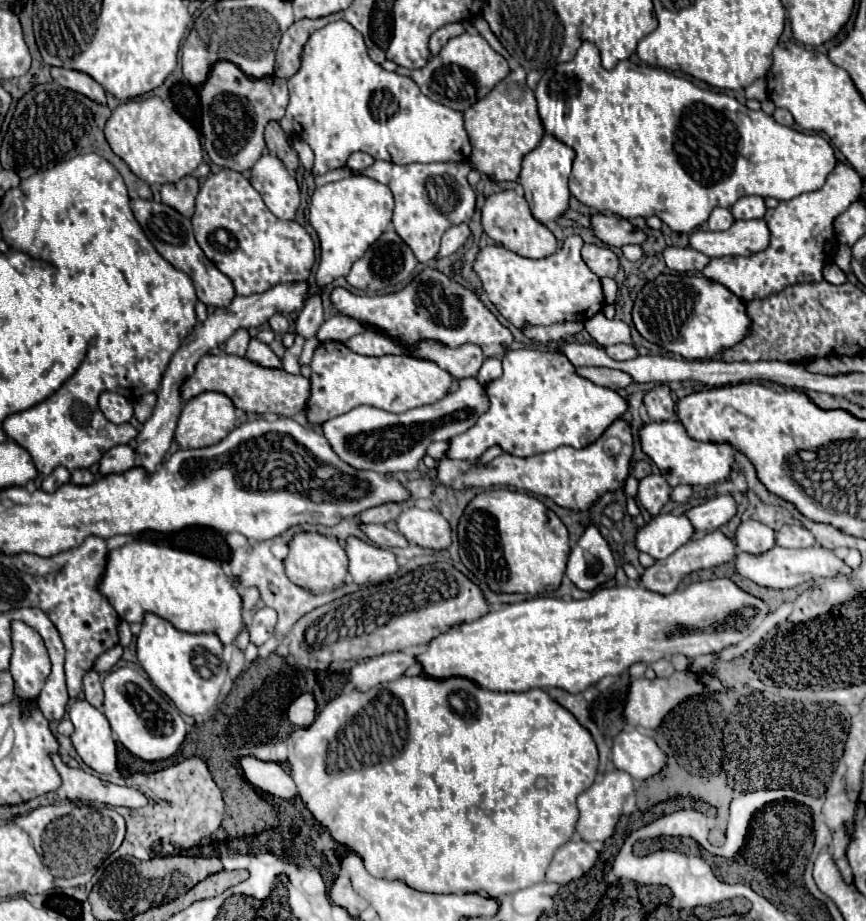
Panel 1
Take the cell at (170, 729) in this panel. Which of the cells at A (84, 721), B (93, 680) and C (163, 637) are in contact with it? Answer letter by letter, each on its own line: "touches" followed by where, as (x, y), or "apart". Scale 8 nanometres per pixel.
A: touches (109, 726)
B: touches (103, 695)
C: touches (162, 691)

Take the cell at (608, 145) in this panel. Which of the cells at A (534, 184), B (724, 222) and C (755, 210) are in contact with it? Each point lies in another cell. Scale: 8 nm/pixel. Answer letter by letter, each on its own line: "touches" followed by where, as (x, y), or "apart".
A: touches (573, 157)
B: touches (713, 209)
C: touches (746, 195)

